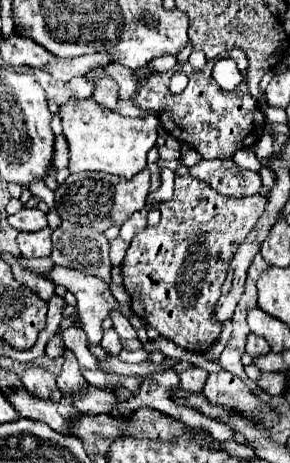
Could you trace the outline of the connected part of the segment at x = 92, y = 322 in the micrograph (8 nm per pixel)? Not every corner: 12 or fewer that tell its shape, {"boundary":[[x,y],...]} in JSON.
{"boundary":[[54,265],[46,277],[78,299],[80,321],[92,345],[102,341],[100,323],[118,307],[100,277]]}

